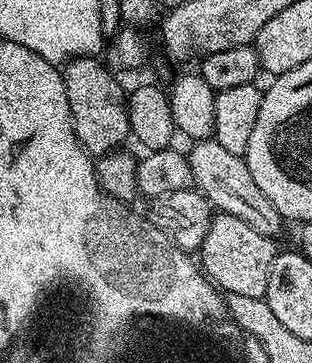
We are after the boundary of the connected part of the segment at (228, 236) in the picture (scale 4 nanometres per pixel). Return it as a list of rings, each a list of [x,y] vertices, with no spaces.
[[[219,212],[212,215],[209,234],[205,234],[205,242],[197,256],[207,279],[227,296],[242,294],[244,298],[262,300],[269,286],[269,266],[273,266],[273,258],[277,255],[275,243],[272,237],[261,234],[261,230],[253,230],[249,222],[241,222],[241,218],[233,218],[233,214]]]

